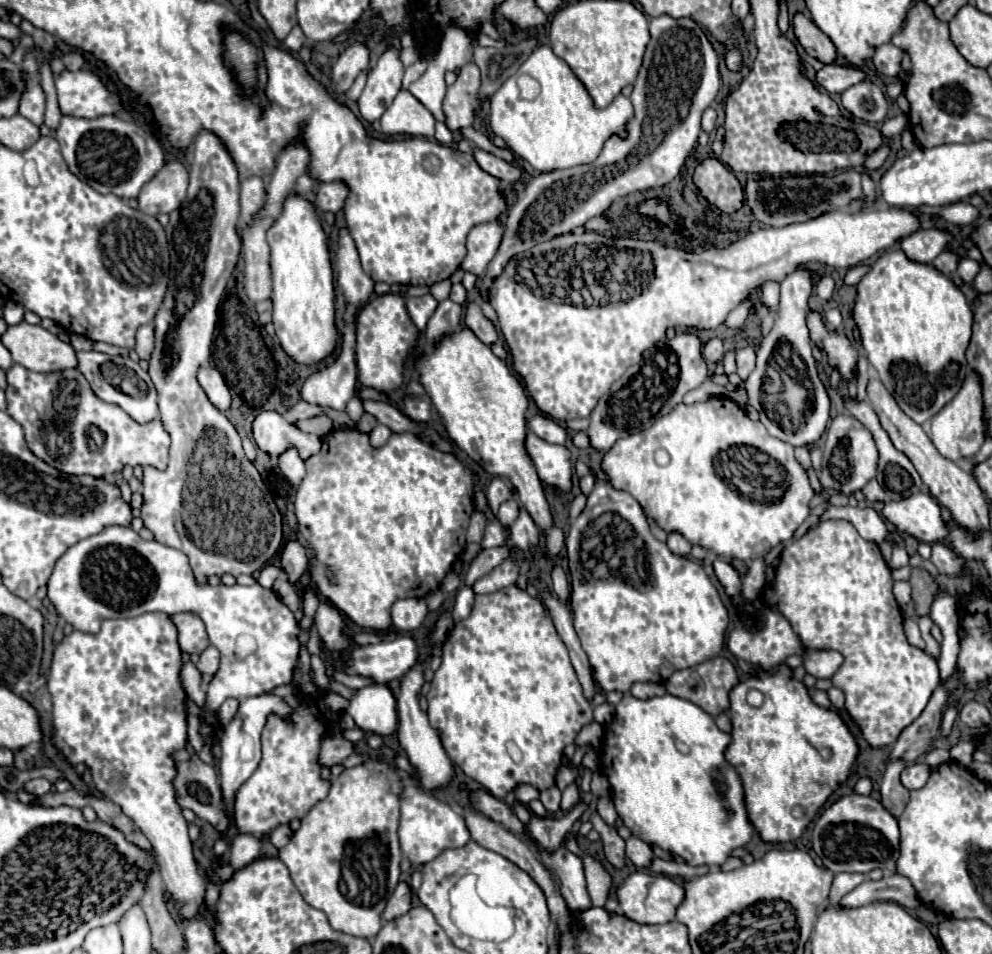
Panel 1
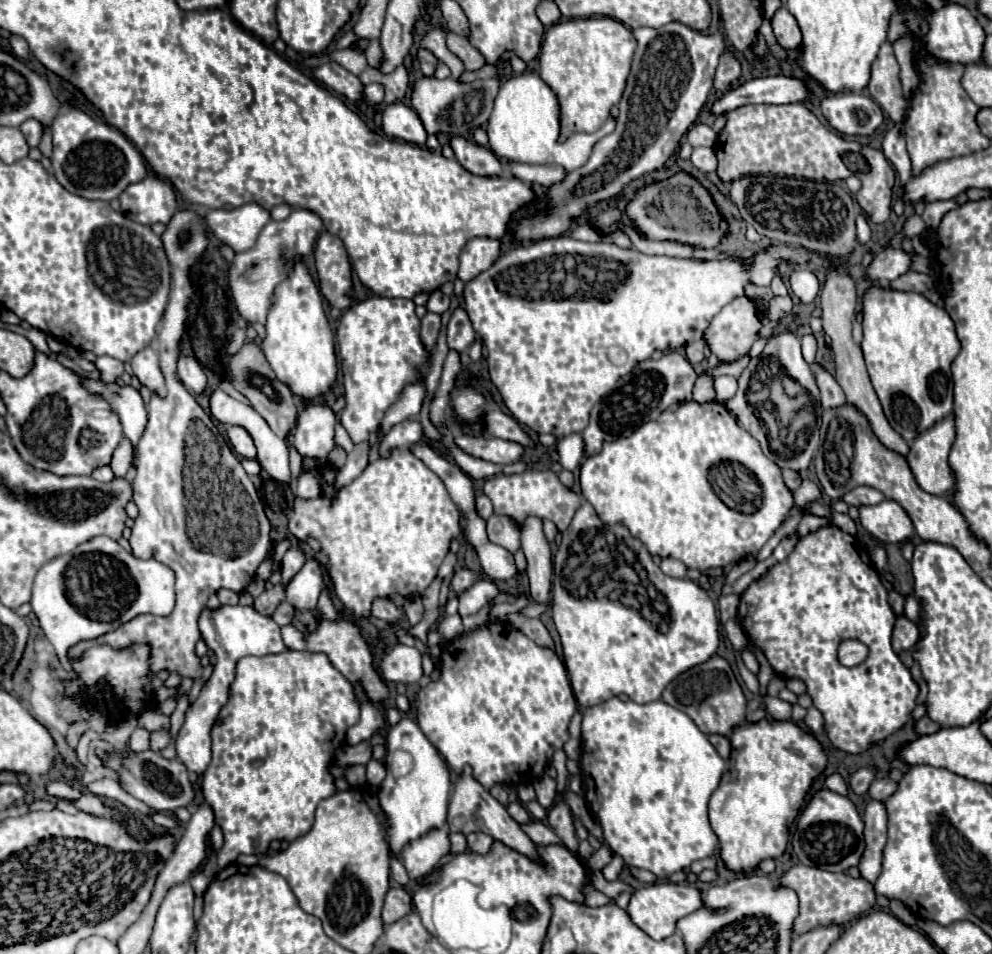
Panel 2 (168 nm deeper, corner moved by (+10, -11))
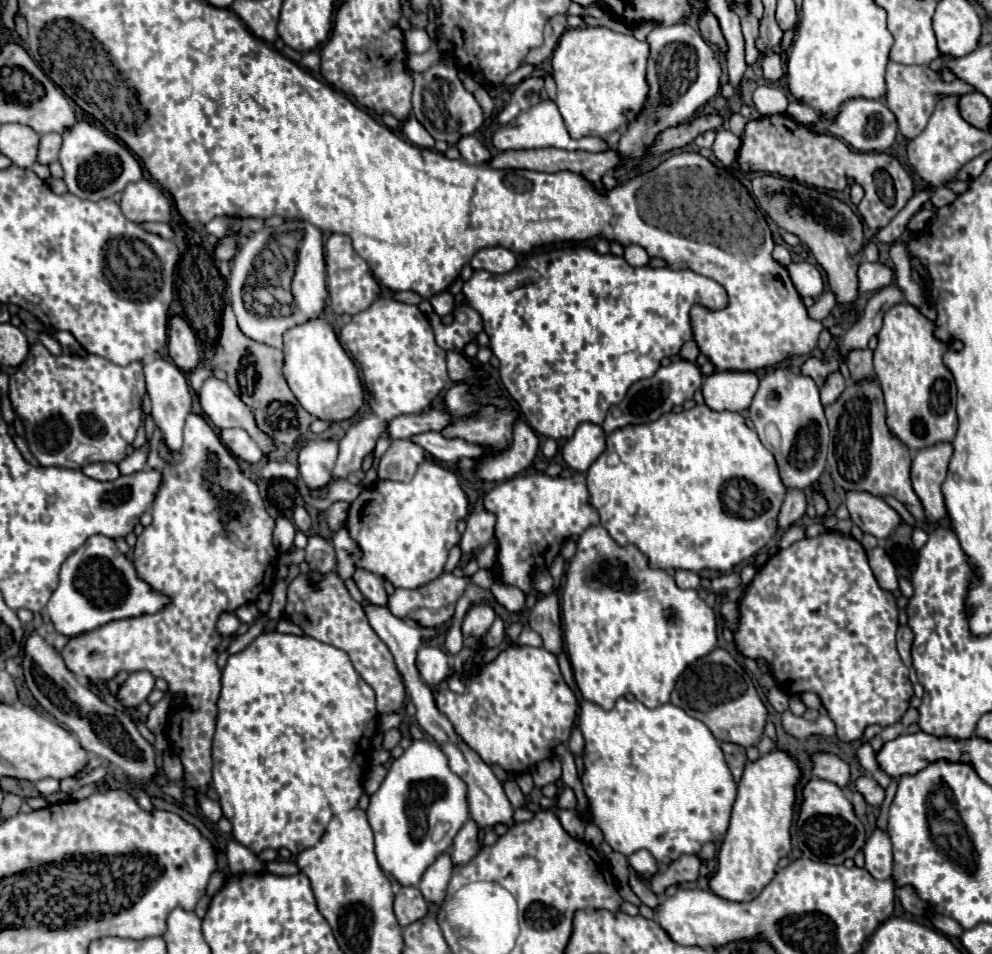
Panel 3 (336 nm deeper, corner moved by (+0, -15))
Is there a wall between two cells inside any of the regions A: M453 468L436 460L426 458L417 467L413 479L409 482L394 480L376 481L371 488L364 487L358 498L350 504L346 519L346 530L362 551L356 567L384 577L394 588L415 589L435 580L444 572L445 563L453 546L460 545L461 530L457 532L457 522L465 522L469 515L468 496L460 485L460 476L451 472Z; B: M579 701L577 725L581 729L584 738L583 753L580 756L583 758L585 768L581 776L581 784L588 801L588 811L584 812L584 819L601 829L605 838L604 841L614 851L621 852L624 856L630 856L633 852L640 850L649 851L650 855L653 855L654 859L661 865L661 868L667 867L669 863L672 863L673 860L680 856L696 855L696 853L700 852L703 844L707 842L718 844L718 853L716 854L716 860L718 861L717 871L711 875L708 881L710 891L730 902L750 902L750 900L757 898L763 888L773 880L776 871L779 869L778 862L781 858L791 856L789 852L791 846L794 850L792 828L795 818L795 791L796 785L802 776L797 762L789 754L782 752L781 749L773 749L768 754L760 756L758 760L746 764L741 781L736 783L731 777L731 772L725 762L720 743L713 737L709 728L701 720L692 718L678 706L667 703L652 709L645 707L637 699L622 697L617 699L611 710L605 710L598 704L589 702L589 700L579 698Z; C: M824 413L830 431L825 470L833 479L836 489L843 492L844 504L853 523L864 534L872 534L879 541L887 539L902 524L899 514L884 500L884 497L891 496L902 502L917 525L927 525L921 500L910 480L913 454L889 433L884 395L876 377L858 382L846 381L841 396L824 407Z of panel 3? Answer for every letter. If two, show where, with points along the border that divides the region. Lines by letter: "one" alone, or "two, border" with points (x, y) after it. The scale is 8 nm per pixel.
A: one
B: two, border (738, 783), (736, 795), (731, 806), (728, 826), (718, 844)
C: two, border (843, 492), (845, 490), (868, 491), (883, 497)

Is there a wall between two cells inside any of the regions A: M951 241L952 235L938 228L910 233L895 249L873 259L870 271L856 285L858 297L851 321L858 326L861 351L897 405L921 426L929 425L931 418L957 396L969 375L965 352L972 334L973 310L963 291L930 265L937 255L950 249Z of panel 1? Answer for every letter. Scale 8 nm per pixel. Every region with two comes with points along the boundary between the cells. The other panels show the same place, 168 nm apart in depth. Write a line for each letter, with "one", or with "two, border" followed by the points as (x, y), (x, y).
A: two, border (898, 245), (908, 258), (929, 264)

